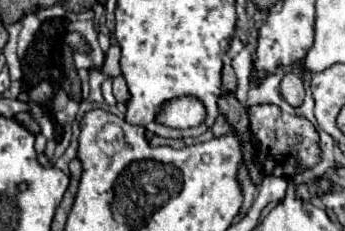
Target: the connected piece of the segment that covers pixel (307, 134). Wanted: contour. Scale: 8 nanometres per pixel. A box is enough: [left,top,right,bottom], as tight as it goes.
[247,105,321,178]

